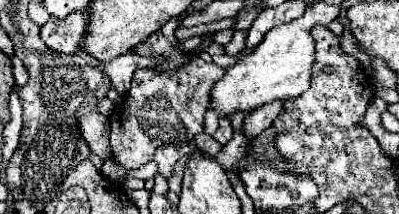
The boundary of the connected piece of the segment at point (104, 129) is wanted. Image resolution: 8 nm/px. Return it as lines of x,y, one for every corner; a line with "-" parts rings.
88,112
84,116
76,116
78,128
82,138
86,140
88,148
100,156
102,160
110,158
110,144
108,144
108,118
98,112

